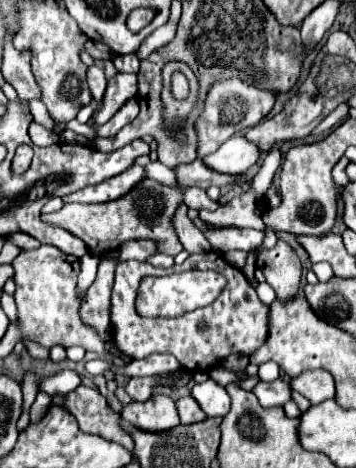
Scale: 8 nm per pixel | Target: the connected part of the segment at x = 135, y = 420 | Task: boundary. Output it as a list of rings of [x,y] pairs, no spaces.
[[[154,395],[148,401],[132,401],[122,409],[122,419],[140,431],[160,433],[180,425],[174,401],[168,395]]]

